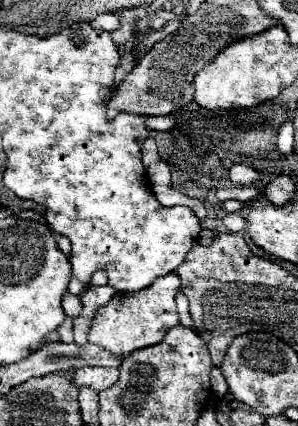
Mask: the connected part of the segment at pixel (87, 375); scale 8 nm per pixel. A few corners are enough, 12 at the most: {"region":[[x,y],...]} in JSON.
{"region":[[83,368],[73,372],[77,388],[101,392],[119,378],[117,368]]}

